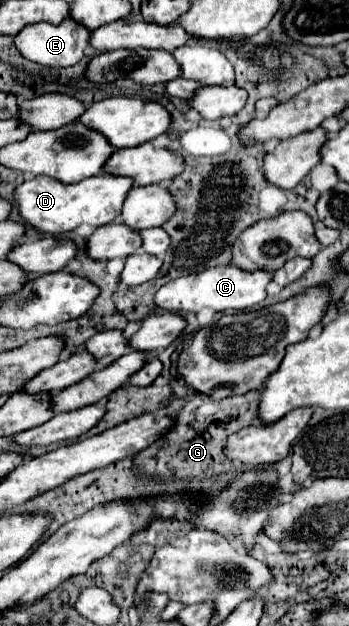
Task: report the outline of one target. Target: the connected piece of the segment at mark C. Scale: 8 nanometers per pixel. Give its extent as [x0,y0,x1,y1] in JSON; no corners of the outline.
[155,265,273,313]

